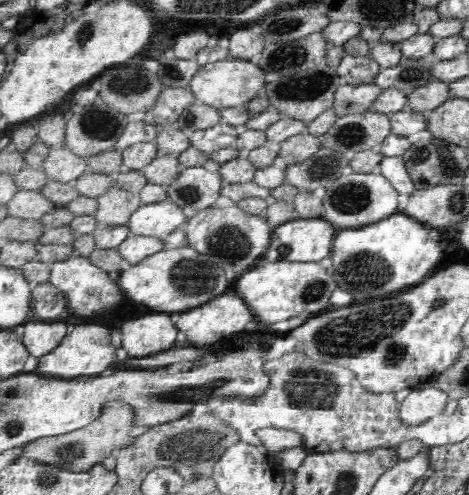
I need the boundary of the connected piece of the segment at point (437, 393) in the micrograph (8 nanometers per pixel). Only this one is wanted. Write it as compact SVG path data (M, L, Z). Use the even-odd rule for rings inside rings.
M437 386L424 390L416 387L398 404L398 414L406 423L417 425L442 414L448 399L448 393Z

